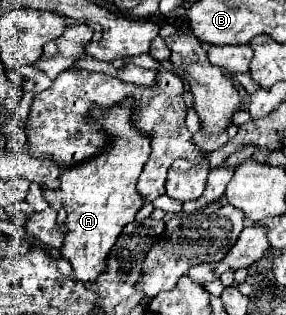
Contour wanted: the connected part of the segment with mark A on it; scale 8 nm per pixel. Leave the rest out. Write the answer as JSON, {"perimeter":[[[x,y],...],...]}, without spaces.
{"perimeter":[[[124,101],[120,109],[110,109],[98,117],[98,125],[114,137],[114,145],[106,149],[104,155],[94,157],[86,165],[76,165],[74,169],[60,171],[60,189],[44,189],[44,199],[52,209],[66,211],[64,243],[60,255],[72,263],[72,279],[80,283],[96,281],[96,277],[106,271],[106,259],[122,233],[122,229],[134,221],[136,211],[142,207],[142,199],[136,193],[136,181],[150,157],[150,139],[142,137],[132,125],[130,101]]]}

